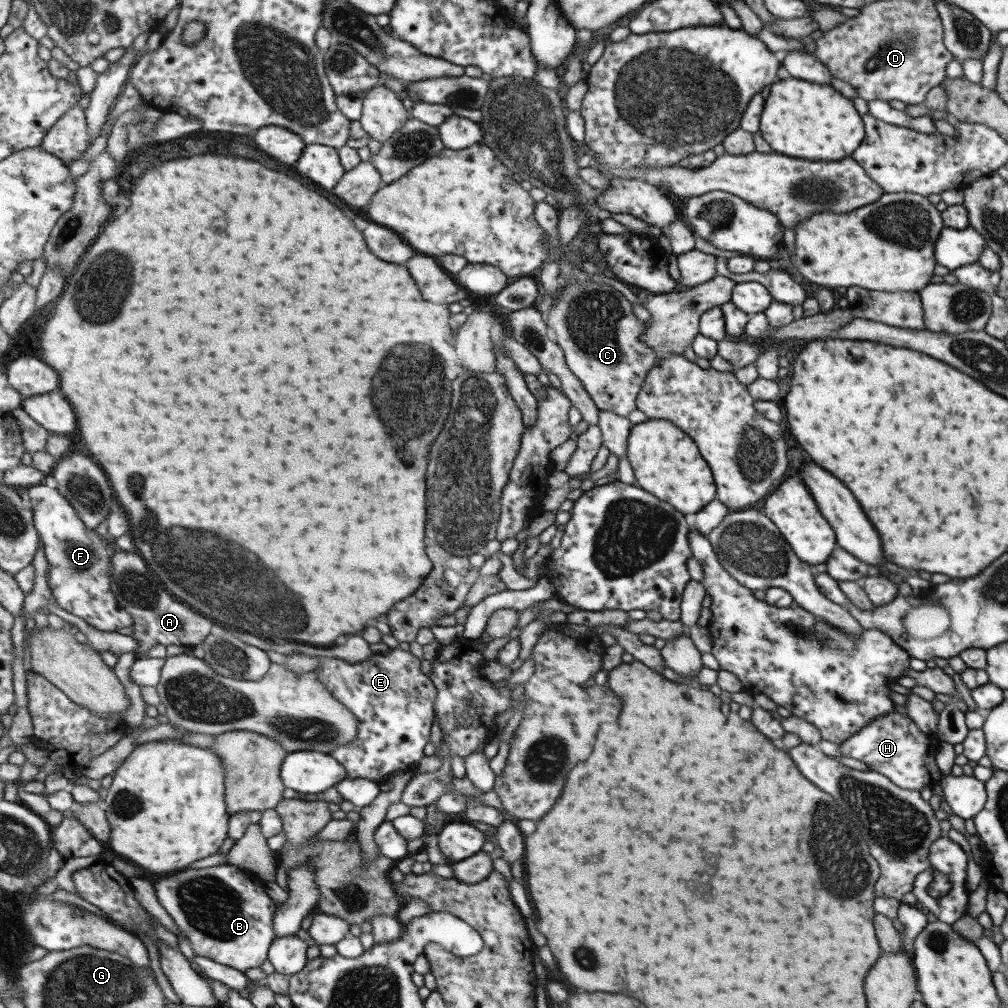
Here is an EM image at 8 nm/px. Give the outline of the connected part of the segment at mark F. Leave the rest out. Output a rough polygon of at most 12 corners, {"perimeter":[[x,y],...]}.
{"perimeter":[[27,488],[57,604],[99,630],[132,626],[118,550],[58,488]]}

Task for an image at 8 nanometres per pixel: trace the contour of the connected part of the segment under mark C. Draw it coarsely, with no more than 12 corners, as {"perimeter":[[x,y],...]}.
{"perimeter":[[571,281],[544,319],[597,410],[627,418],[656,361],[607,284]]}

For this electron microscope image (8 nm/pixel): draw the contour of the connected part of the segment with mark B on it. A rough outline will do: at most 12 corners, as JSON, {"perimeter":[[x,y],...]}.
{"perimeter":[[224,864],[155,885],[195,954],[263,966],[283,904]]}

